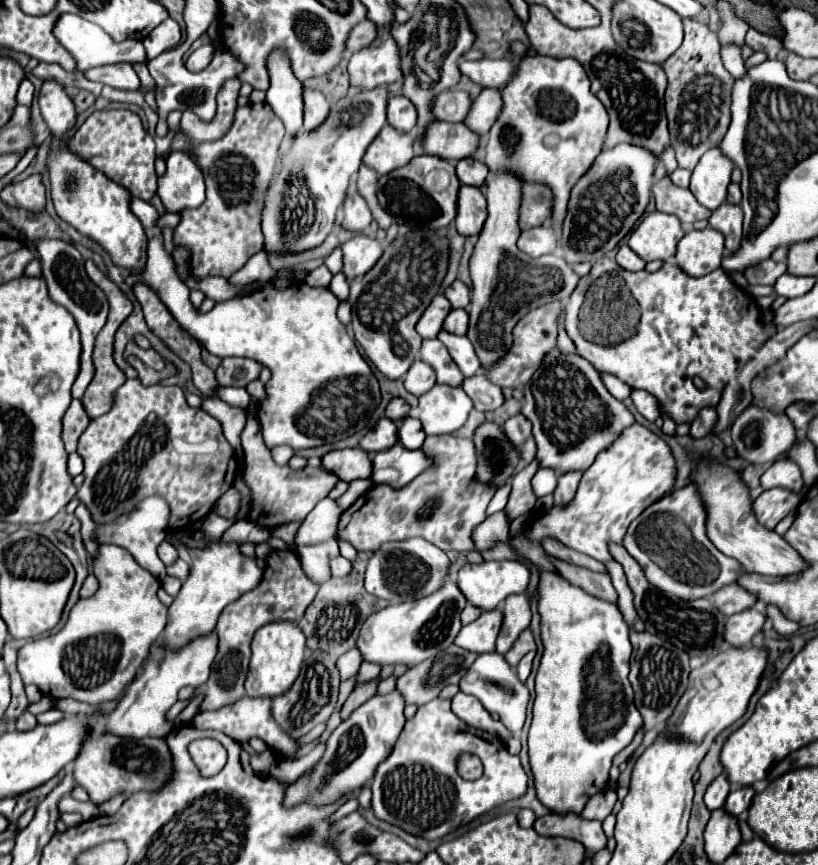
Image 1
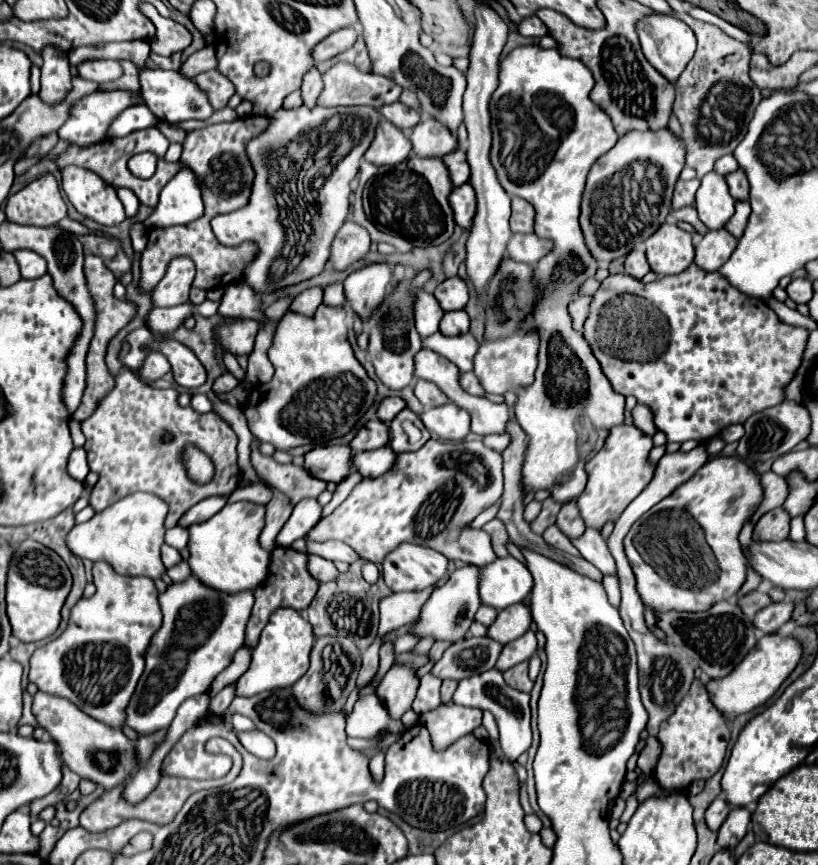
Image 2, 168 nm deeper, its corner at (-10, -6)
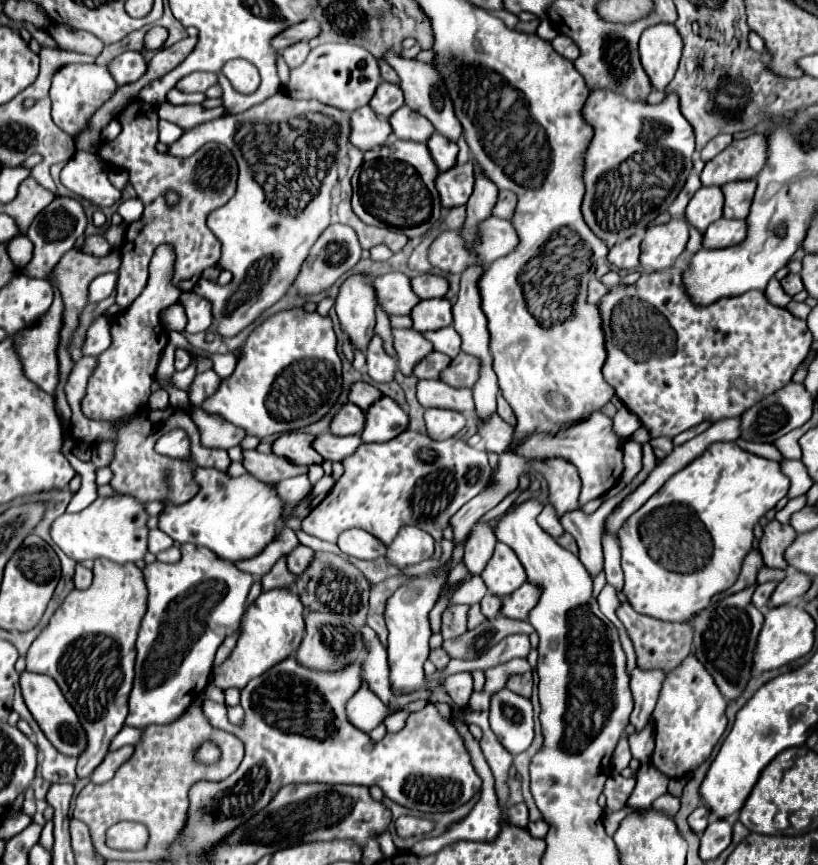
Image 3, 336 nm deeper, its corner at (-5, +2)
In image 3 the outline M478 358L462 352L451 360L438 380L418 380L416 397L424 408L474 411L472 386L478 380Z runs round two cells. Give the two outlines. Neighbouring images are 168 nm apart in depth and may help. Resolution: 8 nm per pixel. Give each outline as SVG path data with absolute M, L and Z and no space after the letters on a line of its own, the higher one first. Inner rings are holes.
M462 352L451 360L447 368L440 373L438 381L453 388L472 388L478 380L479 364L478 358L469 356Z
M418 380L416 397L424 408L474 411L472 388L453 388L438 380Z

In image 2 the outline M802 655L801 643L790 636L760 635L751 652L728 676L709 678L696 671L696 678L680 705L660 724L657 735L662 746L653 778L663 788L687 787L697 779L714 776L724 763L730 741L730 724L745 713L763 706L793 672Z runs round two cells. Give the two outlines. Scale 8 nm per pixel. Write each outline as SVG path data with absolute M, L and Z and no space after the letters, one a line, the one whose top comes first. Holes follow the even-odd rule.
M760 635L759 641L756 642L751 652L744 656L744 660L740 661L728 676L709 678L703 672L696 671L696 677L704 682L709 701L716 706L730 725L738 715L754 712L755 709L767 703L778 691L782 682L793 672L801 655L801 643L790 636Z
M696 677L671 717L660 724L657 739L662 751L652 777L663 788L687 787L697 779L710 779L726 763L724 756L731 736L729 727L726 718L709 701L704 682Z

